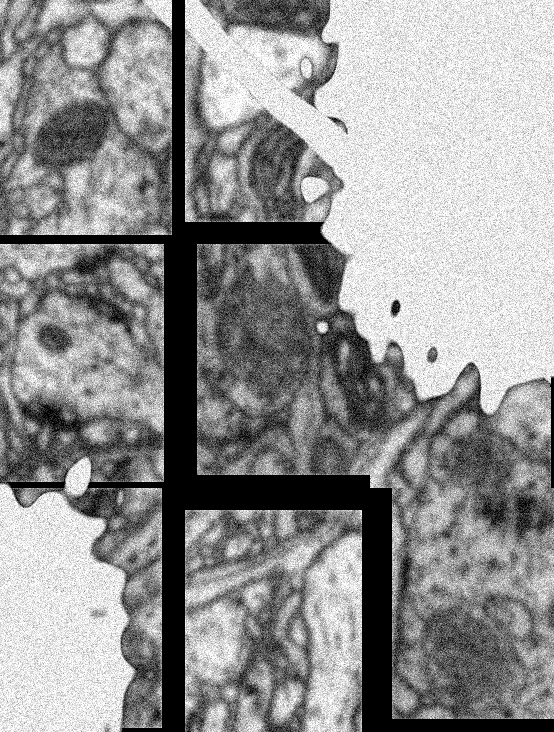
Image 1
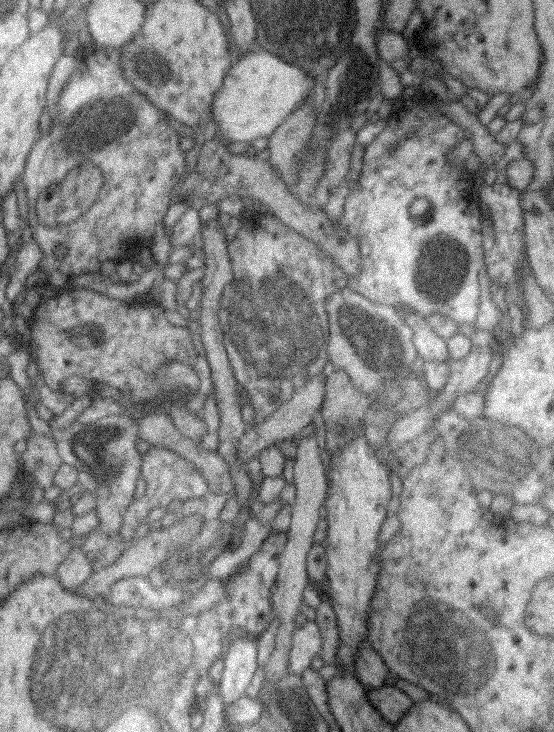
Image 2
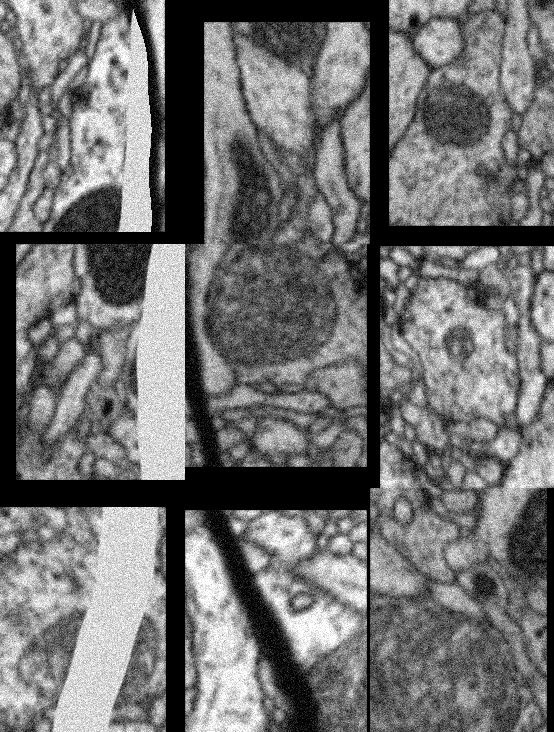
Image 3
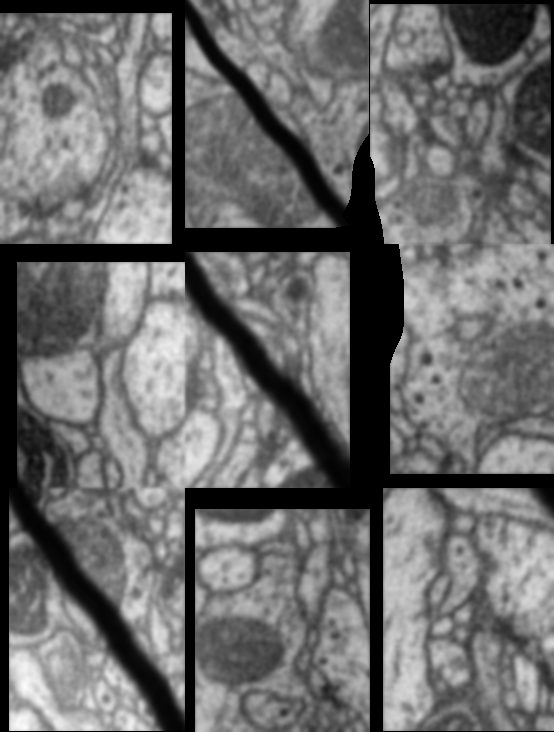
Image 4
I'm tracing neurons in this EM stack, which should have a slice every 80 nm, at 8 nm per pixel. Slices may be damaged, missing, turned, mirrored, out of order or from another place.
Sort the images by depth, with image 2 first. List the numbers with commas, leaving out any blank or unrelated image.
2, 1, 4, 3

